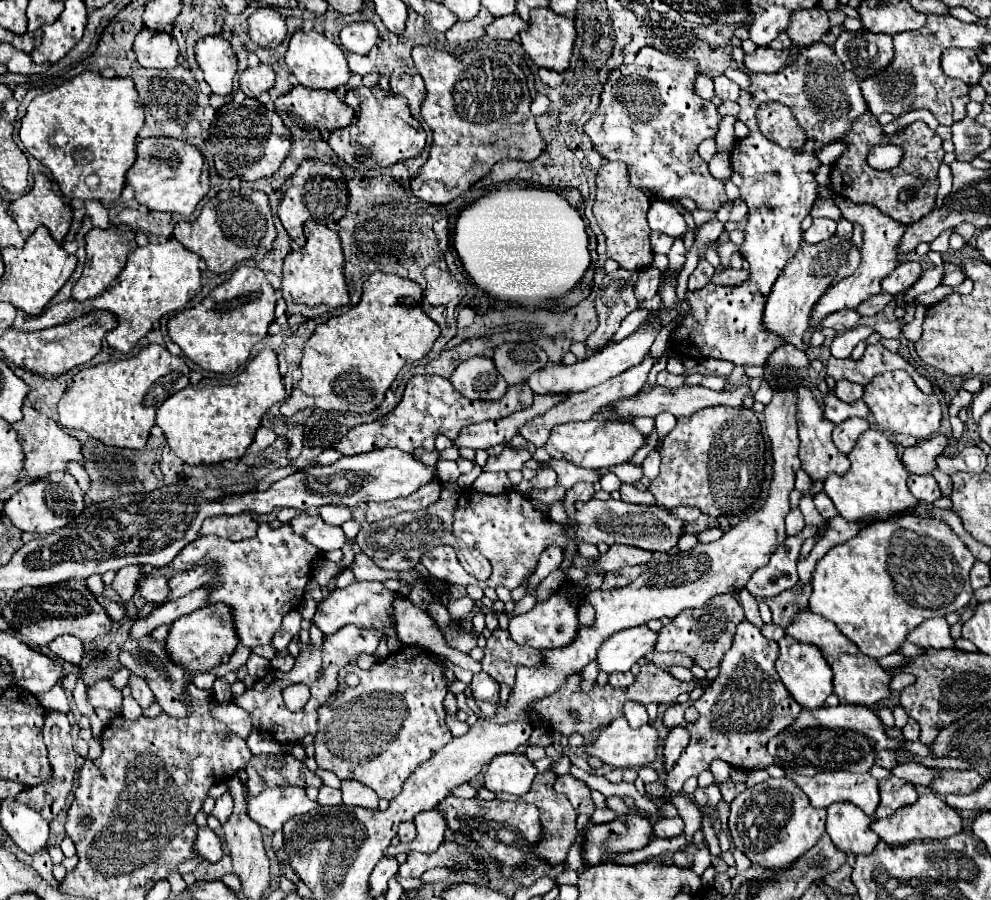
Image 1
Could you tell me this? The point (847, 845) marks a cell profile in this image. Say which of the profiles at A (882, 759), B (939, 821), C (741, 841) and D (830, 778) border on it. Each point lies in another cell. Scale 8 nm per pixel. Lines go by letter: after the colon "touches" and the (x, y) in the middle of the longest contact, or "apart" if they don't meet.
A: apart
B: touches (873, 830)
C: touches (825, 821)
D: touches (854, 804)

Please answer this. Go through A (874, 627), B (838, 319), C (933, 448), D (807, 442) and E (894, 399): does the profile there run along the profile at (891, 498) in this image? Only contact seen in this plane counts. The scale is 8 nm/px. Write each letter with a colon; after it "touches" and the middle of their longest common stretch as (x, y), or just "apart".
A: touches (888, 519)
B: apart
C: touches (903, 466)
D: touches (844, 473)
E: touches (879, 429)

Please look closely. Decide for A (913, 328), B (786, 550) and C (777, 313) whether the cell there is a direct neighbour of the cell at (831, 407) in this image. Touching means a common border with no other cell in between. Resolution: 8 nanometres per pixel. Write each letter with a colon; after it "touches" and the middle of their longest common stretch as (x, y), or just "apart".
A: apart
B: apart
C: apart

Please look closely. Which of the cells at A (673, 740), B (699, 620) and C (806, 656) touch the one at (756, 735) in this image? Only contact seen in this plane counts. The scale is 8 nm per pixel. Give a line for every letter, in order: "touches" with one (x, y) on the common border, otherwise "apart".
A: touches (683, 748)
B: touches (731, 642)
C: touches (783, 682)

